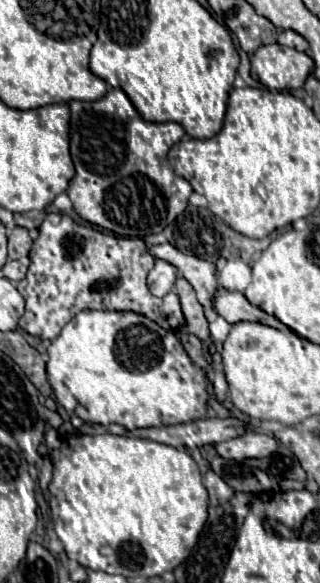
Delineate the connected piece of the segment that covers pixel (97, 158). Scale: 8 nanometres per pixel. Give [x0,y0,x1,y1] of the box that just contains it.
[67,88,208,238]

